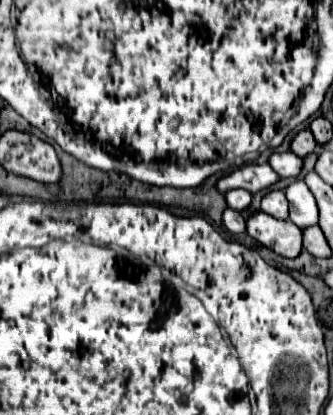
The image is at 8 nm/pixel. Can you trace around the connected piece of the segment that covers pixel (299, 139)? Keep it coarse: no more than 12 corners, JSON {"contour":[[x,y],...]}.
{"contour":[[310,130],[294,136],[290,150],[304,158],[316,148]]}

